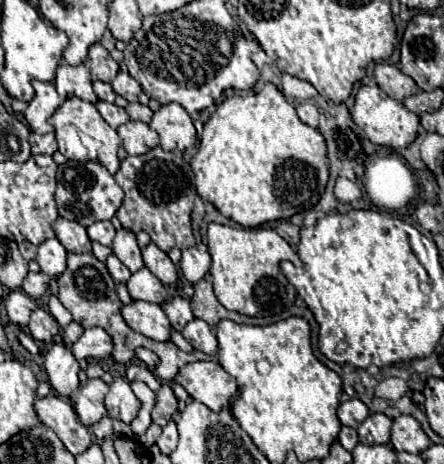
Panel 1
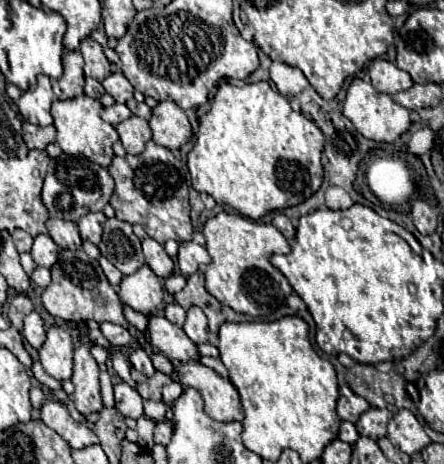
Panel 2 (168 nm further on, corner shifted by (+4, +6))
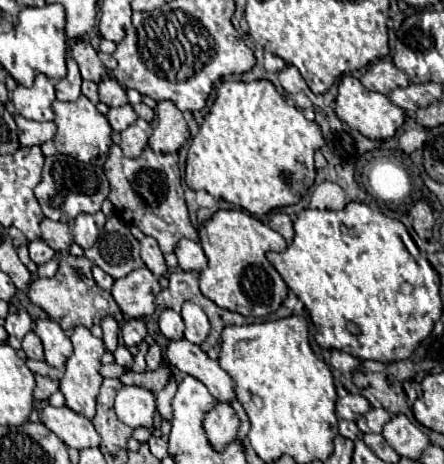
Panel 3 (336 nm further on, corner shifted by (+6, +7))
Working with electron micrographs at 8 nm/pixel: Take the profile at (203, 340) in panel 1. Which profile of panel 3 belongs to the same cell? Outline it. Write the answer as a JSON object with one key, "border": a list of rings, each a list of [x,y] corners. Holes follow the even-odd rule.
{"border":[[[185,303],[181,317],[185,321],[185,339],[195,345],[201,345],[209,335],[209,319],[203,309],[195,303]]]}

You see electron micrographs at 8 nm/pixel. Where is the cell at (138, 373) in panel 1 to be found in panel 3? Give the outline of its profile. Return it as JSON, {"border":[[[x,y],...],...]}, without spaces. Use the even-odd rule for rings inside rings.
{"border":[[[159,345],[149,347],[149,353],[145,355],[145,361],[147,361],[147,371],[153,371],[153,369],[157,369],[157,367],[161,365],[161,361],[163,361],[163,353],[161,353]]]}

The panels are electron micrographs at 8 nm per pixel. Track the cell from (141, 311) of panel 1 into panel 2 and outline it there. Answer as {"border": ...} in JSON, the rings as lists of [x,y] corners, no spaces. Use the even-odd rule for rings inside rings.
{"border":[[[149,316],[149,340],[153,348],[163,352],[169,360],[179,360],[175,364],[201,362],[197,344],[179,326],[167,322],[163,316]]]}

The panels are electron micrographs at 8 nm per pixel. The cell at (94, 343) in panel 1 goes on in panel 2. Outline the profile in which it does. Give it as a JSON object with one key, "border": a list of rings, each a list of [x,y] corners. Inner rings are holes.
{"border":[[[103,322],[101,324],[101,332],[103,332],[103,336],[111,342],[111,344],[115,344],[115,346],[127,346],[129,342],[131,342],[131,338],[133,338],[133,334],[129,332],[129,328],[125,328],[125,326],[117,326],[117,324],[111,324],[111,322]]]}

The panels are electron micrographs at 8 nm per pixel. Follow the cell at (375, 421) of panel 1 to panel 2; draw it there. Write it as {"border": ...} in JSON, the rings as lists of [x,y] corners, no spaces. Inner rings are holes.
{"border":[[[369,408],[359,420],[357,420],[357,430],[361,436],[367,436],[371,440],[379,440],[387,434],[387,422],[391,414],[389,410],[379,410],[379,408]]]}

